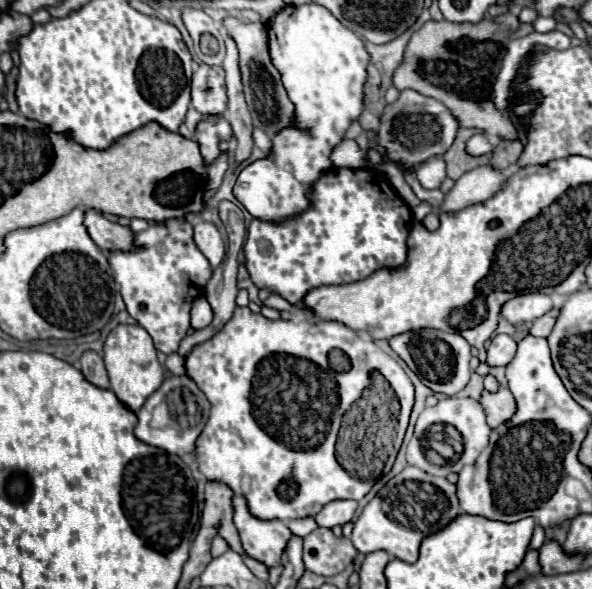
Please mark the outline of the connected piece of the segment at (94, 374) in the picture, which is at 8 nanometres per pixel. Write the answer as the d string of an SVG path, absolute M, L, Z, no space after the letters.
M84 352L84 354L82 354L82 358L80 358L80 372L82 372L84 378L86 378L88 382L92 382L94 386L104 388L104 390L110 388L110 384L108 384L108 374L106 374L102 356L100 356L98 352Z

